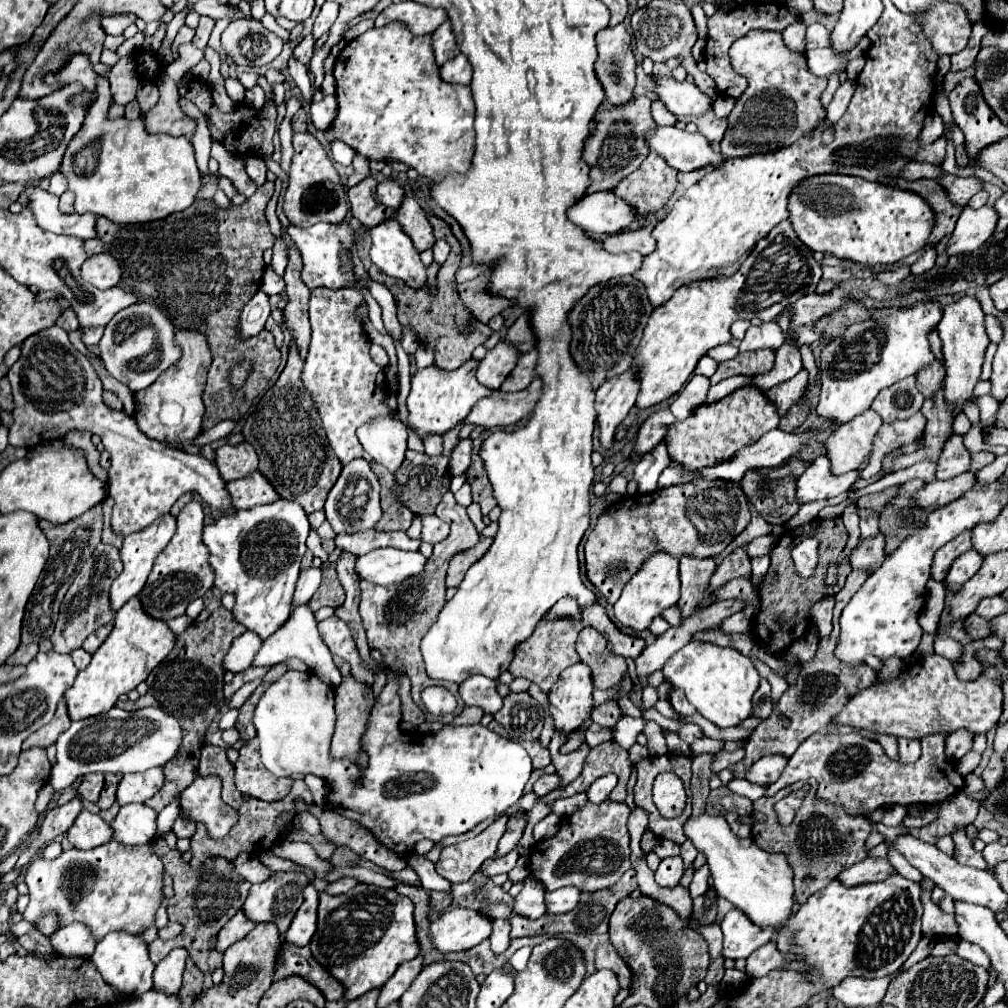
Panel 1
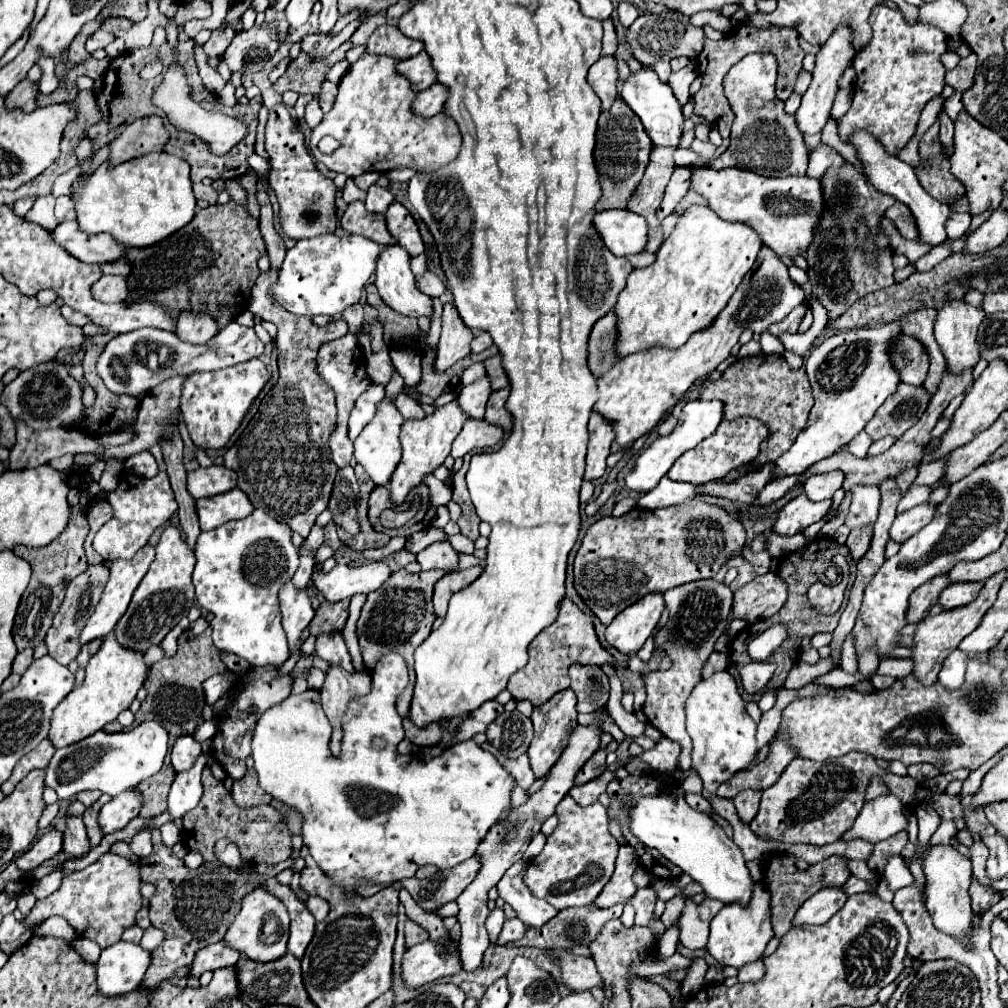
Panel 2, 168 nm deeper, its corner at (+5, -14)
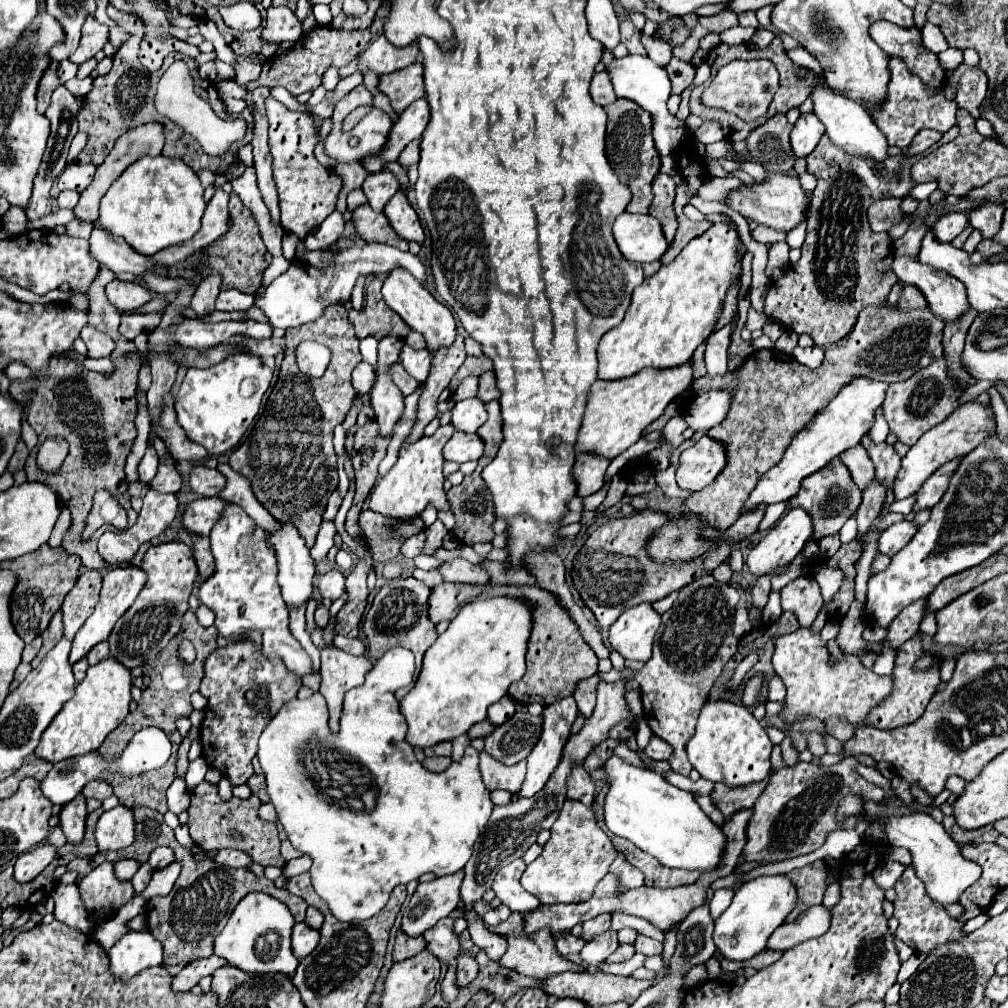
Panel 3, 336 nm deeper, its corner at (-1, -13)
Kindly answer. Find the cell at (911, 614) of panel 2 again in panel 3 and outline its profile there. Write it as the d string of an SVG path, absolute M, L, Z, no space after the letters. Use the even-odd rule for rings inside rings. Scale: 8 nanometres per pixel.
M920 598L918 602L906 606L896 618L894 622L888 626L888 642L892 648L902 646L908 638L912 638L914 634L918 634L920 630L920 622L926 616L926 602L928 598Z

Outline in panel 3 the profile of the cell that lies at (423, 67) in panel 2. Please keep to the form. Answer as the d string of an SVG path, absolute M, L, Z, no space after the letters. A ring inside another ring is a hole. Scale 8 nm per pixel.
M414 62L394 74L384 74L378 88L390 98L392 108L400 114L414 100L426 96L424 88L424 68L422 62Z

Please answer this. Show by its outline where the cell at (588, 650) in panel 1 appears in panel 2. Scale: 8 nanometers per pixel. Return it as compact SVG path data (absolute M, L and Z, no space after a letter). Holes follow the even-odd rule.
M596 665L570 667L570 689L576 693L578 713L592 713L608 703L608 677Z

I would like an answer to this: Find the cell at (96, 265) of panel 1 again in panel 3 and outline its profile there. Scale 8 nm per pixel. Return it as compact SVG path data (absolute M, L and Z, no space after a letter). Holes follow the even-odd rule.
M112 280L106 286L106 296L120 312L136 310L136 308L140 308L142 304L146 304L152 298L150 290L144 288L142 284L122 282L122 280Z

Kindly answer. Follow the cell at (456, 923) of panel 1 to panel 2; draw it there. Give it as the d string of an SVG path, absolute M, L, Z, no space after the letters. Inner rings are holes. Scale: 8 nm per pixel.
M424 941L410 947L402 957L402 981L408 989L422 987L458 971L460 957L456 955L456 941L452 941L452 951L444 951L434 941Z

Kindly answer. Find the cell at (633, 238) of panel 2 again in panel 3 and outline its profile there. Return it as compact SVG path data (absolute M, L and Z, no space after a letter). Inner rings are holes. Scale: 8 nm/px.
M620 214L612 226L612 234L620 252L630 262L644 264L660 260L668 248L660 222L648 214Z

